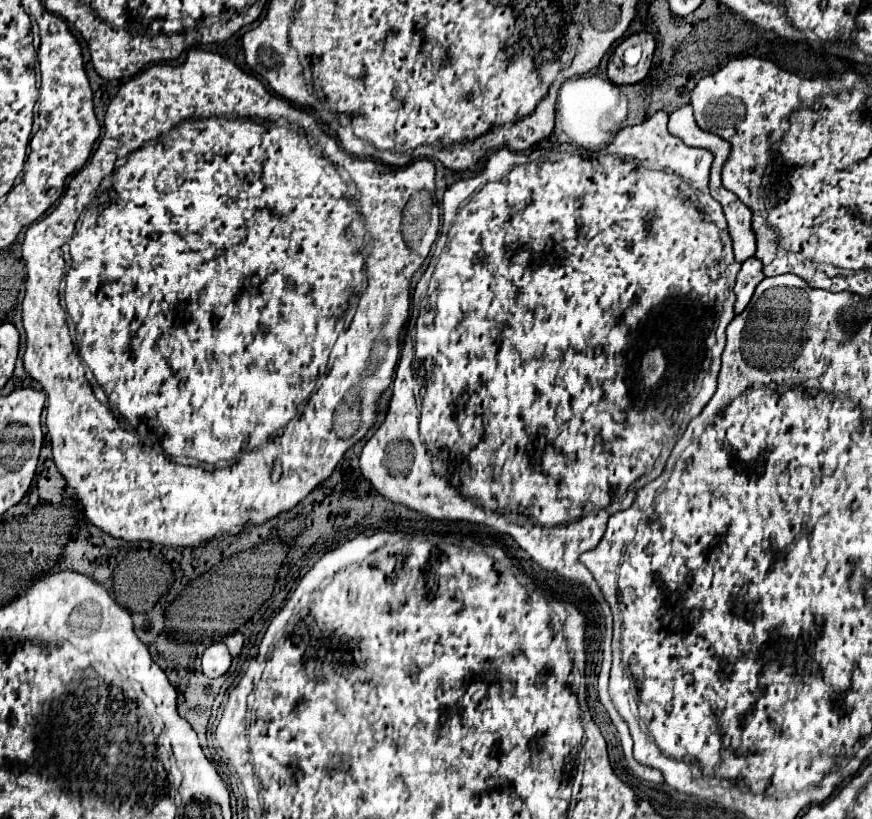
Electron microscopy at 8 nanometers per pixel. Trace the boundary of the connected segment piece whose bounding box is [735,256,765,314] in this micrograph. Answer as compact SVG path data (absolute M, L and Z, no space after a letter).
M751 256L749 260L743 262L741 272L737 276L737 284L735 284L735 294L737 294L737 302L735 302L735 314L743 312L743 308L749 304L755 286L765 278L763 274L763 264L759 258Z

